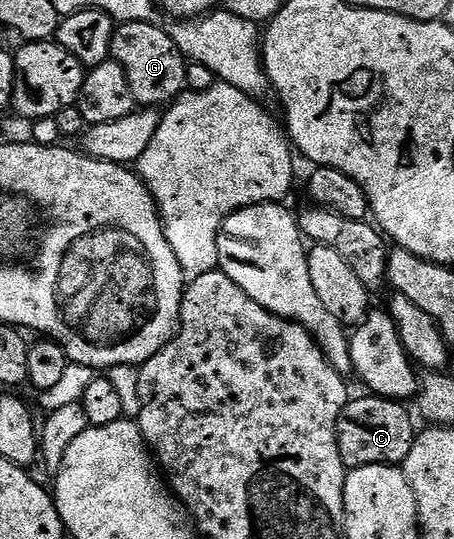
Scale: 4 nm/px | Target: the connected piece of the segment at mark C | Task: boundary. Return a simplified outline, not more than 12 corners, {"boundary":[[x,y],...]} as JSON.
{"boundary":[[350,399],[337,423],[346,469],[404,465],[417,440],[400,400]]}

